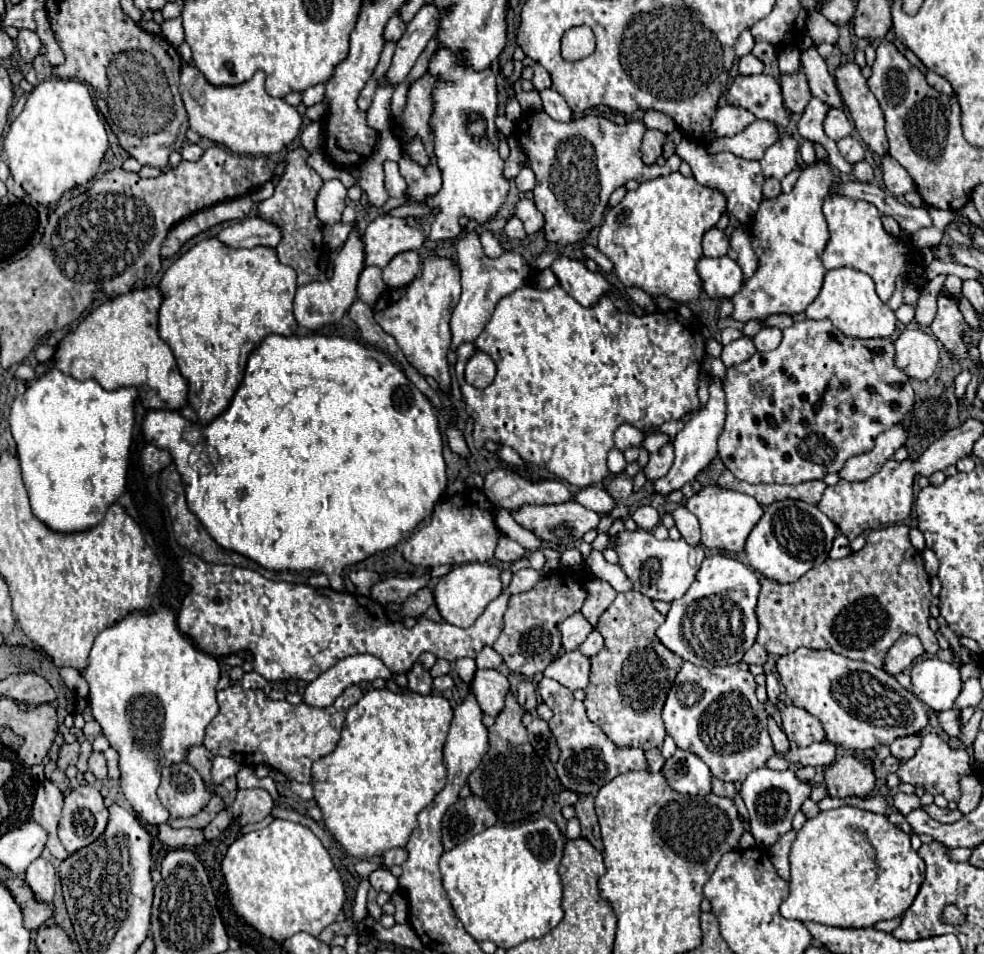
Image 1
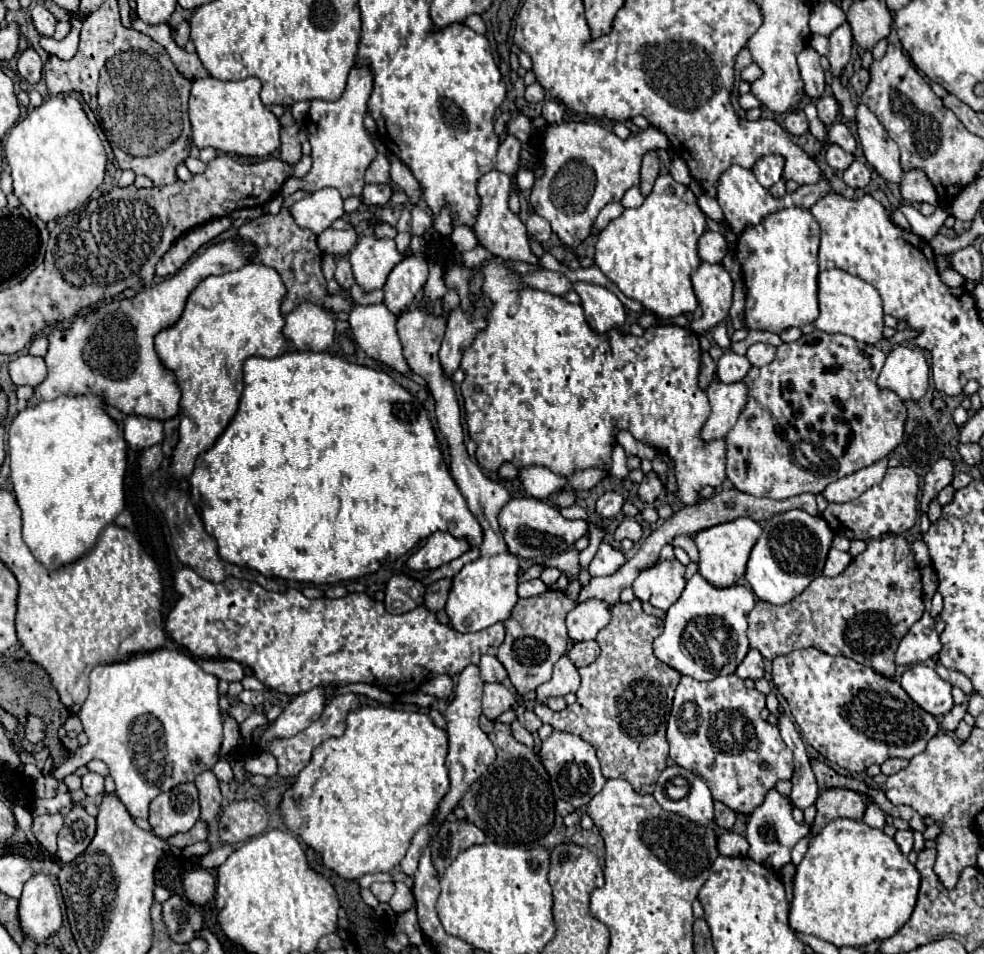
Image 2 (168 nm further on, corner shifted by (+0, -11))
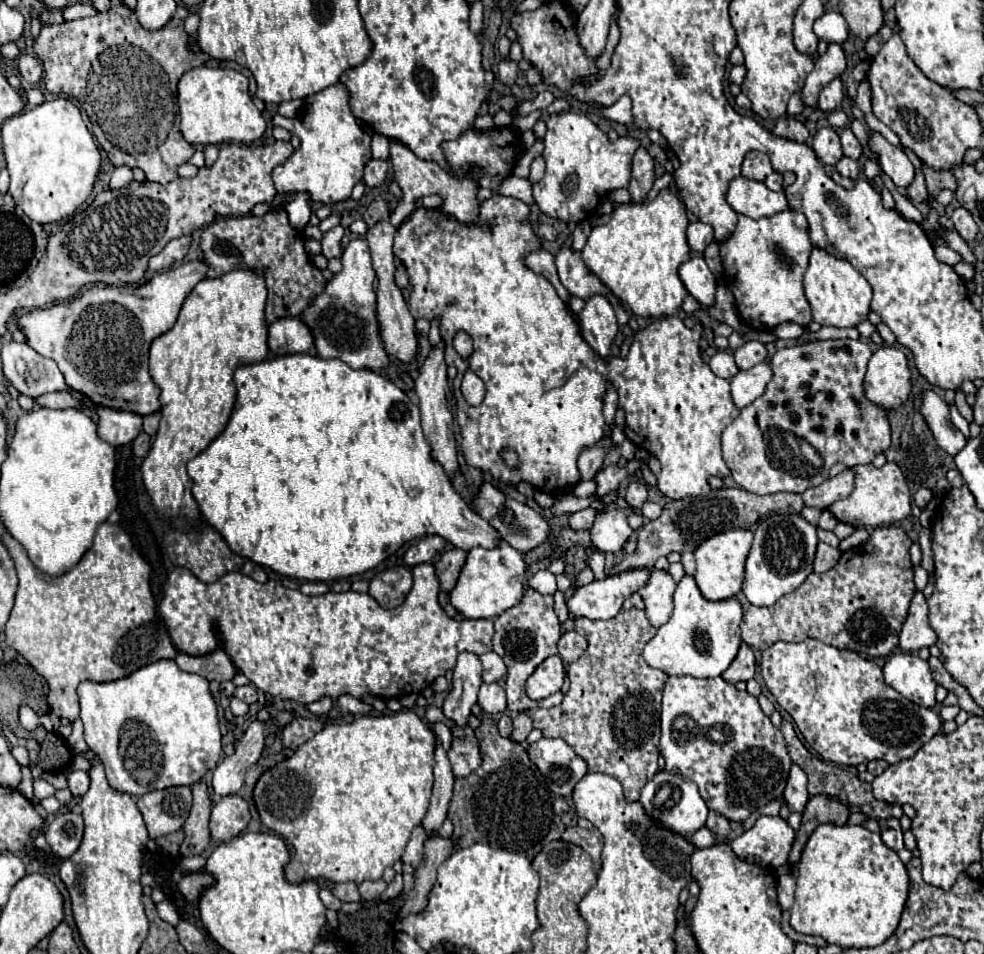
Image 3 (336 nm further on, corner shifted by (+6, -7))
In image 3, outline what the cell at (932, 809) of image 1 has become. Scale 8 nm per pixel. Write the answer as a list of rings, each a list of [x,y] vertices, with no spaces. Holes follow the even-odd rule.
[[[782,720],[780,730],[782,730],[782,734],[784,734],[786,748],[788,748],[788,754],[790,754],[792,762],[796,762],[798,766],[802,766],[804,772],[806,772],[806,776],[808,776],[808,792],[810,792],[810,796],[814,796],[814,794],[828,794],[828,796],[832,796],[832,798],[838,798],[838,800],[844,802],[844,804],[850,804],[850,810],[852,810],[852,812],[856,812],[856,810],[860,808],[860,810],[866,812],[870,818],[872,818],[872,812],[874,812],[874,816],[876,816],[878,820],[880,820],[880,818],[886,820],[886,818],[890,818],[890,816],[902,818],[902,814],[904,814],[904,812],[902,812],[902,806],[900,806],[900,804],[888,804],[888,802],[876,800],[874,794],[872,794],[872,786],[870,786],[868,782],[862,782],[862,780],[858,778],[858,774],[856,774],[854,768],[842,768],[842,766],[828,764],[828,762],[824,762],[824,760],[812,756],[812,754],[804,748],[804,744],[798,740],[798,736],[794,734],[794,728],[792,728],[790,722]]]

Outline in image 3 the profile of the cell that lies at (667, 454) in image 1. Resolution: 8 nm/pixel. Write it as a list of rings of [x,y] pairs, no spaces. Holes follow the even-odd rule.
[[[642,480],[630,482],[628,492],[626,492],[626,502],[630,506],[642,506],[646,502],[646,496],[648,496],[648,492],[646,492],[646,484]]]

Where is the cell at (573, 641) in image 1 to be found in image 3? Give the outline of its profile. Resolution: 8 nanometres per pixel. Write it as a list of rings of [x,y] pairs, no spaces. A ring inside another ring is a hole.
[[[630,570],[626,574],[594,580],[578,588],[566,600],[568,612],[574,618],[610,620],[620,612],[624,598],[628,598],[646,584],[646,578],[648,578],[648,570]]]

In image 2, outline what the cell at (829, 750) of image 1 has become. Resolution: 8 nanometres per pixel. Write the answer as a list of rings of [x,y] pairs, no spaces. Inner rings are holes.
[[[734,674],[718,676],[712,682],[682,676],[668,718],[666,738],[674,764],[704,778],[714,800],[744,816],[764,802],[764,794],[778,780],[788,780],[794,772],[792,752],[780,738],[780,730],[762,718],[764,706],[766,696],[748,690],[744,680]]]

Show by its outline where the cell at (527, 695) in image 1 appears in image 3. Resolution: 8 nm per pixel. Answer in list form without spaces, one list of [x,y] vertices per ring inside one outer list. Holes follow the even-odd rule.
[[[518,712],[514,718],[514,732],[512,732],[512,740],[516,742],[524,742],[526,736],[532,732],[532,720],[526,712]]]

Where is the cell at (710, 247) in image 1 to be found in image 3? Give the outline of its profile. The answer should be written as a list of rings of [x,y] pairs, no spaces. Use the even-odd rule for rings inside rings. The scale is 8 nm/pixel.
[[[692,222],[686,230],[688,236],[688,244],[694,252],[704,252],[708,248],[710,242],[714,242],[714,230],[712,226],[704,224],[704,222]]]

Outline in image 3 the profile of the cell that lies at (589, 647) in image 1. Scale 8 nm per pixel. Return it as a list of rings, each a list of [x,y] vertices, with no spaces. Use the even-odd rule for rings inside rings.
[[[576,630],[572,632],[564,632],[560,642],[558,642],[558,656],[564,660],[564,662],[574,662],[578,660],[588,648],[588,642],[582,634],[578,634]]]

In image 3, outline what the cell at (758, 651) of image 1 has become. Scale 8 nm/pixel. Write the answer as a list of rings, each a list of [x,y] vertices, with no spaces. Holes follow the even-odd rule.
[[[742,644],[740,650],[738,650],[738,656],[728,666],[728,670],[722,674],[722,678],[726,678],[728,682],[750,680],[750,678],[754,678],[754,672],[756,672],[754,652],[752,652],[752,648],[748,644]]]

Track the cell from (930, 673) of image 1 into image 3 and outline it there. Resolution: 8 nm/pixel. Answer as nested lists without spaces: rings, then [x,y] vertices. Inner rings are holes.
[[[894,654],[884,666],[884,680],[896,692],[918,706],[934,708],[936,704],[936,682],[926,660],[916,654]]]

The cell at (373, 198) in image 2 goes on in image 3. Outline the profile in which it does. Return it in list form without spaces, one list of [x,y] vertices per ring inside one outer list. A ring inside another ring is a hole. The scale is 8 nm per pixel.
[[[370,160],[364,168],[364,182],[368,188],[376,188],[386,180],[388,164],[382,160]]]

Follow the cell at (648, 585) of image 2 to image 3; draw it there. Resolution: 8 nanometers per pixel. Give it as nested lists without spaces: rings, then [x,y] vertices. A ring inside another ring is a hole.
[[[650,570],[650,578],[646,586],[638,590],[646,604],[646,616],[654,628],[662,626],[672,612],[672,594],[674,594],[676,582],[666,570]]]

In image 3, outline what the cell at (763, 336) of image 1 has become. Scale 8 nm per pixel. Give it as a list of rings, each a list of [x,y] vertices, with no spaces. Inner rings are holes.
[[[750,340],[744,346],[740,346],[738,350],[734,350],[734,360],[740,370],[748,370],[748,368],[764,362],[766,356],[768,356],[768,350],[758,340]]]

